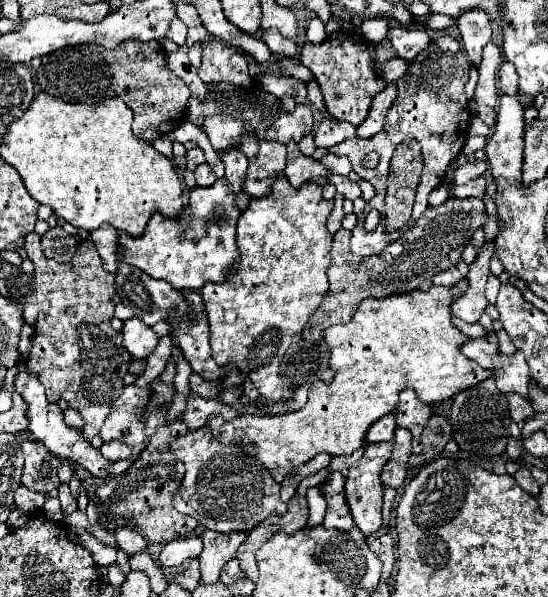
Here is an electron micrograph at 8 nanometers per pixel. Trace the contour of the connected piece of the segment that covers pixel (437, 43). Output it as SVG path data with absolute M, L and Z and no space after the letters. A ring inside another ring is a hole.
M443 35L443 37L431 39L429 45L413 61L409 61L407 75L397 81L397 97L395 97L391 109L387 111L383 131L379 131L377 135L367 137L367 139L351 137L351 139L345 139L345 141L341 141L341 143L337 143L329 149L335 155L349 157L349 161L353 165L353 171L359 177L367 179L375 187L375 197L371 201L367 201L367 205L363 209L363 215L367 215L371 209L377 209L381 213L381 223L371 233L367 233L363 227L353 229L351 251L355 255L361 255L361 257L379 255L389 243L397 241L399 235L401 235L401 231L399 233L385 231L383 199L385 199L385 187L387 187L387 161L391 159L395 147L403 139L417 139L419 145L421 145L421 153L423 153L423 175L421 175L421 181L419 181L419 187L417 187L415 207L413 207L413 215L411 215L407 227L411 227L419 219L419 215L429 207L429 203L427 203L429 193L433 189L437 189L439 183L443 183L447 167L461 153L461 149L465 145L465 139L469 135L471 113L467 109L467 97L465 97L465 83L469 81L469 71L471 71L471 65L469 65L469 61L467 61L467 57L461 49L461 43L455 37ZM371 151L379 153L379 157L381 157L379 165L375 169L367 169L367 167L361 165L363 157L369 155Z

